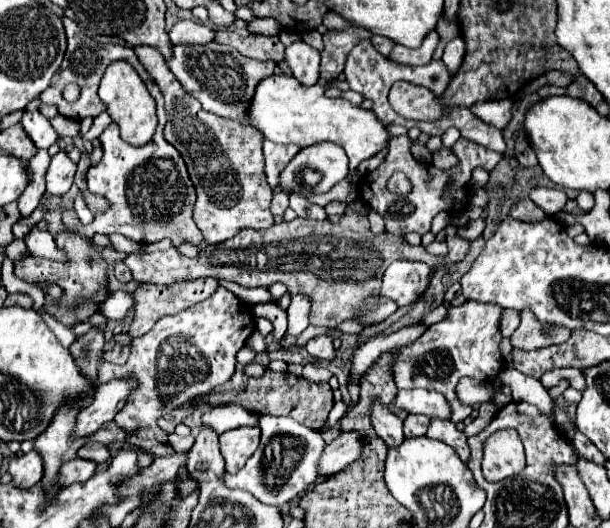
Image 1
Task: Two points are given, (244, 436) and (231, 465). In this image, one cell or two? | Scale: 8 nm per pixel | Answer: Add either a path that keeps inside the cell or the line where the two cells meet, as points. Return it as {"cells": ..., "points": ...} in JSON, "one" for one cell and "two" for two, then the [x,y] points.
{"cells":"one","points":[[236,451]]}

